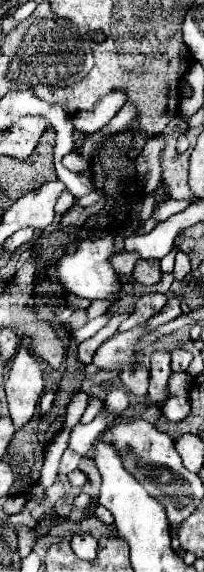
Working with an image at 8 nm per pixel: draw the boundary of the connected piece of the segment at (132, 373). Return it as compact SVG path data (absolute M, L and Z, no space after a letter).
M170 298L170 300L166 302L166 308L162 308L162 312L154 314L146 324L138 324L136 328L132 328L132 330L128 330L128 332L122 332L122 334L114 334L110 340L106 340L106 342L96 350L96 354L94 354L94 360L92 360L94 366L100 368L100 370L118 372L118 374L120 374L120 382L124 384L124 388L126 388L128 392L132 392L134 396L144 396L144 394L148 392L150 372L149 369L138 360L138 352L134 350L134 346L140 344L142 338L148 336L152 330L156 330L156 328L160 328L160 326L172 322L172 320L178 318L180 314L182 314L182 310L180 310L180 300Z

